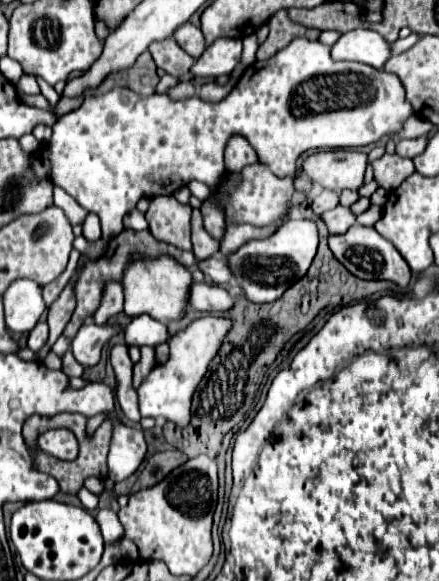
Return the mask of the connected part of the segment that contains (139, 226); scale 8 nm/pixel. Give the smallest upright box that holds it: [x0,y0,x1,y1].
[123,208,147,230]

